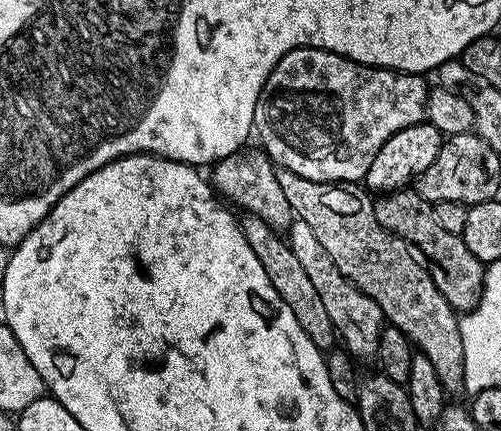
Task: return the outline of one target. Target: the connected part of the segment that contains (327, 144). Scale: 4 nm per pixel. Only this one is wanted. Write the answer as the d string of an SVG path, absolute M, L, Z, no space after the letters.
M303 47L288 51L268 75L256 99L253 132L259 137L261 148L278 169L287 169L304 179L325 183L358 183L365 178L376 151L404 127L426 121L428 85L417 73L395 73L361 65L321 47Z

